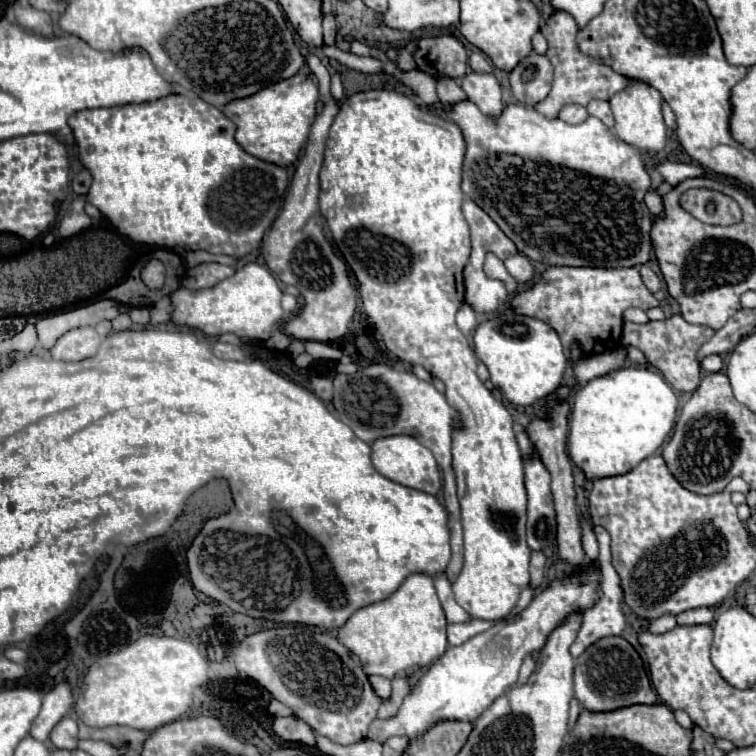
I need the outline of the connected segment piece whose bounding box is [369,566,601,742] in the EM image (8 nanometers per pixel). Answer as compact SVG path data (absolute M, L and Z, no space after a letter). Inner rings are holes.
M589 566L585 572L569 578L555 580L545 592L535 596L521 614L507 622L499 622L493 628L473 636L461 646L449 648L417 682L399 708L397 716L391 720L375 720L369 728L369 738L385 742L389 736L405 734L409 738L423 734L437 720L467 720L473 722L491 706L509 686L517 682L519 666L525 654L539 652L551 634L551 630L561 624L571 612L591 608L601 596L601 572L595 566Z

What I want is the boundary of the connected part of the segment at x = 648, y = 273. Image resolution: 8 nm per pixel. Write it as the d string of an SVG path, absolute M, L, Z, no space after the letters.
M641 266L641 268L639 268L639 272L641 272L641 278L643 278L645 286L647 286L651 292L661 290L661 282L659 282L657 274L655 274L655 272L653 272L649 266Z

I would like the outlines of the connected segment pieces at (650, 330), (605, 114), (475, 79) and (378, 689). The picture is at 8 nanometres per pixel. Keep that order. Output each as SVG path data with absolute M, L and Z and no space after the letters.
M673 316L661 322L647 322L647 324L633 324L625 322L623 324L623 334L621 334L621 344L635 346L639 348L649 362L661 370L665 380L679 392L693 392L699 382L701 382L701 366L695 360L695 354L703 342L707 342L715 330L709 326L695 326L685 322L681 316Z
M591 100L587 104L587 112L595 118L599 118L607 128L613 128L615 126L615 120L613 120L613 114L611 114L611 108L609 108L609 102L605 100Z
M469 72L461 80L461 88L471 102L479 106L479 110L487 116L499 116L503 110L501 88L493 74Z
M369 676L369 682L379 698L389 698L391 696L391 680L383 676Z

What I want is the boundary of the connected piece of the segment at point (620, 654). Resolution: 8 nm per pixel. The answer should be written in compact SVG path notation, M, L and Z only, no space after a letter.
M607 636L591 644L575 666L575 698L593 712L615 710L631 704L655 704L657 696L635 648L621 636Z

